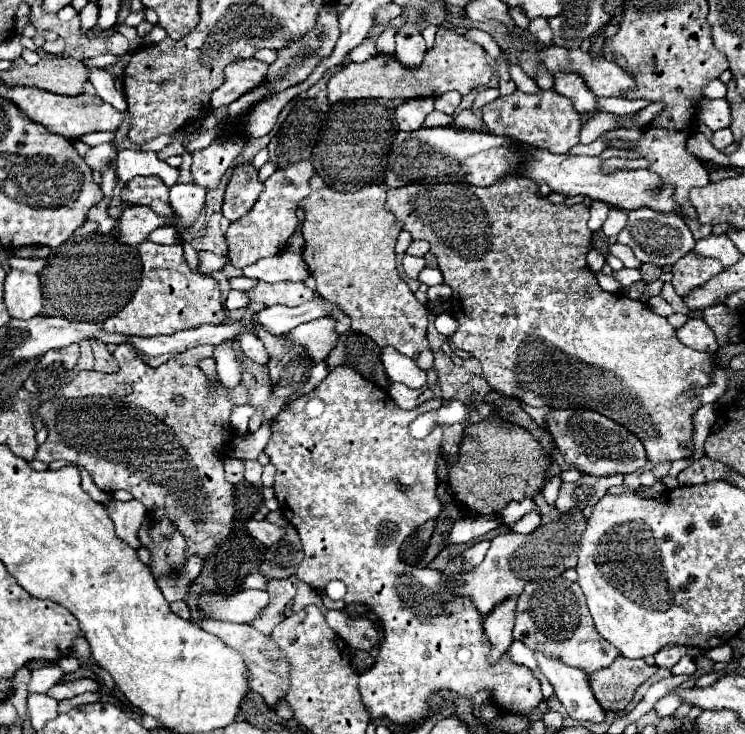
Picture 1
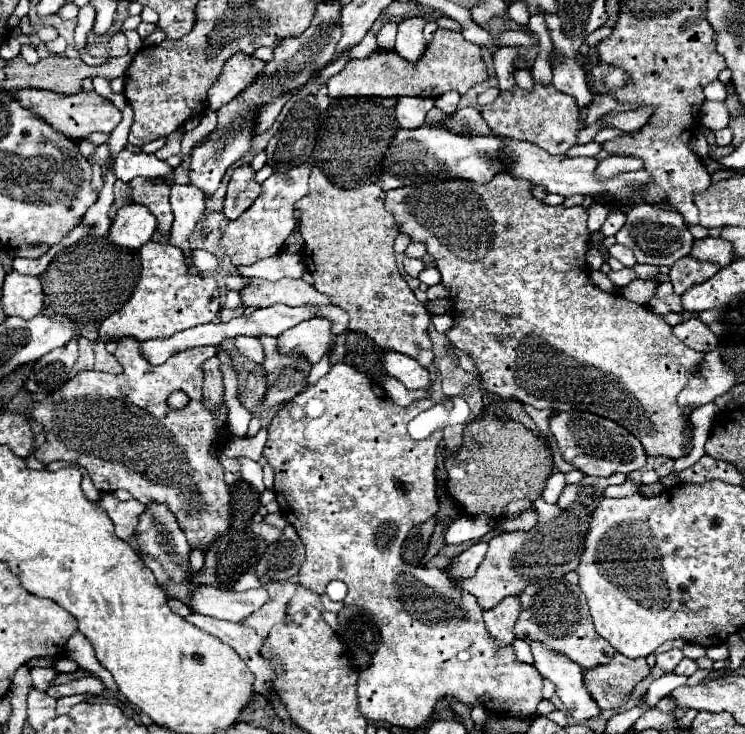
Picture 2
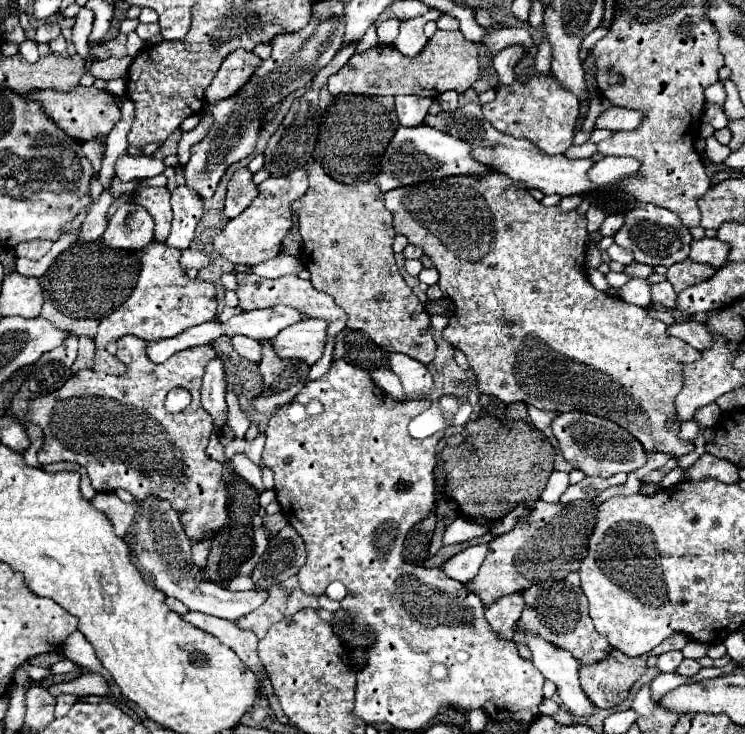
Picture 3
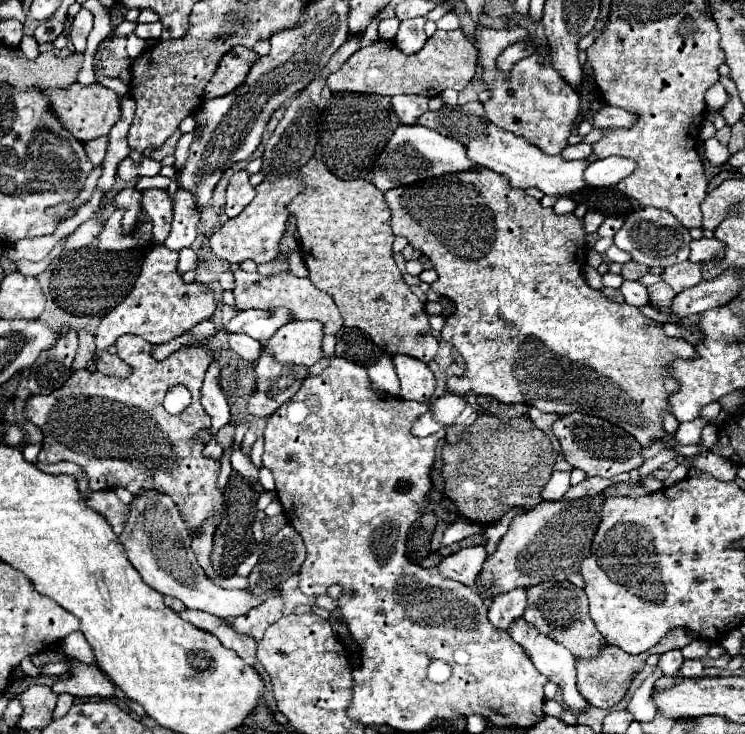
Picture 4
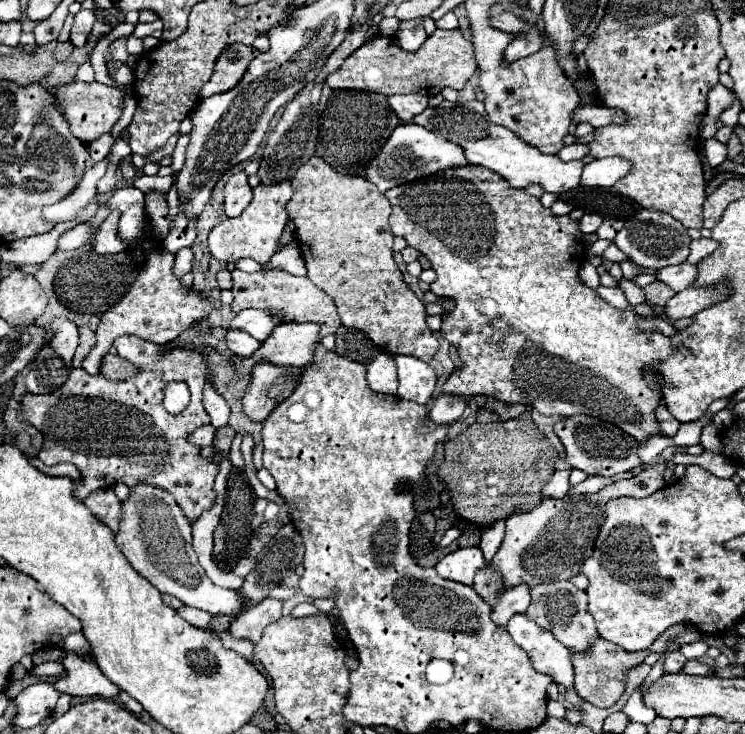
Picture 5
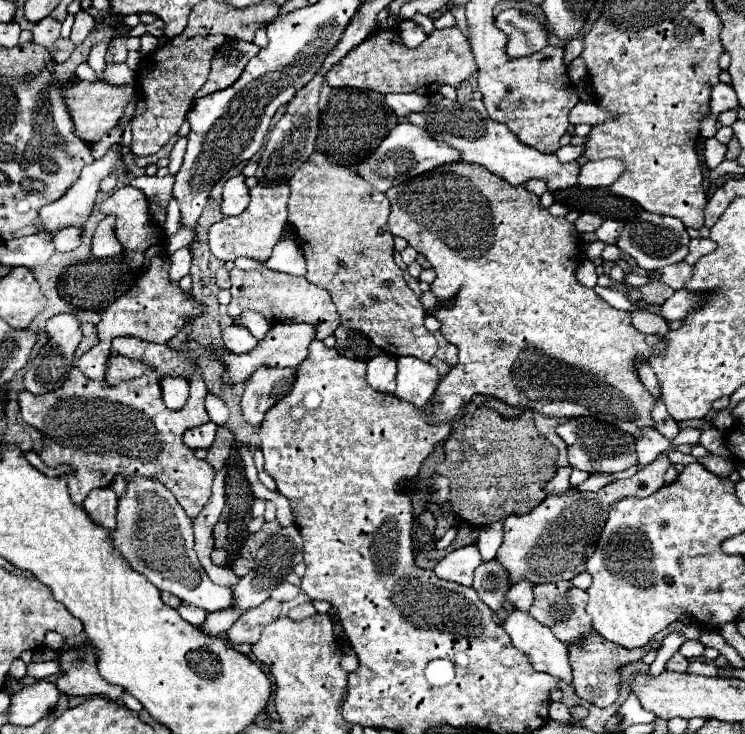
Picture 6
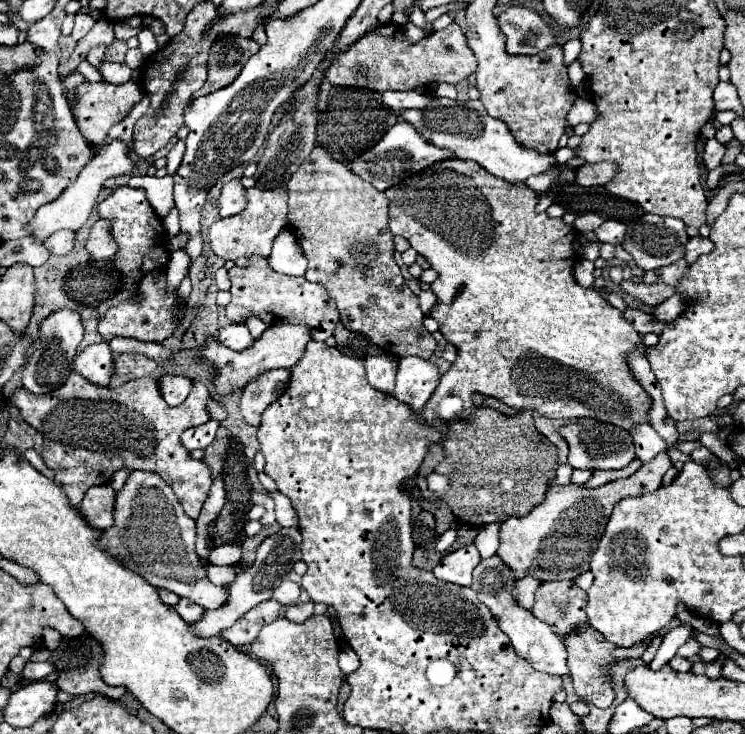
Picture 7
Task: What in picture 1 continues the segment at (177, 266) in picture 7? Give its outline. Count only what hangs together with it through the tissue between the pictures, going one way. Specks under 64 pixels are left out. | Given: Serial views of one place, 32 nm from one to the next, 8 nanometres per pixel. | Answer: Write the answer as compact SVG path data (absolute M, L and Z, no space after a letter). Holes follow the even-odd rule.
M198 252L198 258L200 258L198 268L200 268L204 274L206 274L206 272L220 270L220 268L226 264L226 260L228 260L226 254L224 254L224 256L216 256L216 254L210 254L210 252Z

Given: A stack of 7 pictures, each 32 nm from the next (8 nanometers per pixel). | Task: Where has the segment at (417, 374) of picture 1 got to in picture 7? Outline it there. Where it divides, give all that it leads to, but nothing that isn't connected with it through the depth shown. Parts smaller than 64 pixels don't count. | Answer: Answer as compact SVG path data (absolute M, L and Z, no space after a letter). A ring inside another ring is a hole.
M416 356L400 358L396 374L396 390L392 394L400 402L412 406L414 412L420 412L434 394L438 382L440 382L438 368L430 360L422 360Z

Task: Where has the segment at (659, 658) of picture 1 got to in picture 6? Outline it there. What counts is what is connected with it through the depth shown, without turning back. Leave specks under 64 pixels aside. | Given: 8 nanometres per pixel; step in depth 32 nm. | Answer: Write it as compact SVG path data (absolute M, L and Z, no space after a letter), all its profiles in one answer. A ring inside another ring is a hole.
M676 652L676 654L666 662L666 670L672 670L672 672L684 672L686 666L688 666L688 660L686 660L680 652Z

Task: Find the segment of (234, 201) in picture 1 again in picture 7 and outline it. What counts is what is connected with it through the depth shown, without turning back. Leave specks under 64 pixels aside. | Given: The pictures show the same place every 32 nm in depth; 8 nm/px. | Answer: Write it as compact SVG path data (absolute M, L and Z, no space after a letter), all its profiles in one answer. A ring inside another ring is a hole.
M240 178L230 180L224 184L222 188L222 196L220 196L220 216L236 216L246 208L246 188L242 186Z

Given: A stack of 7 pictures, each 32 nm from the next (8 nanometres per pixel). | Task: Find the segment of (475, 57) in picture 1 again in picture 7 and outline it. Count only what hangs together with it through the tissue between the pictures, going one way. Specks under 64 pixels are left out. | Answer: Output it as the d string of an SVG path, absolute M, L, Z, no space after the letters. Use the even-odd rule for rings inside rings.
M390 24L370 30L362 40L338 56L324 76L332 86L354 86L376 92L420 90L422 94L430 94L438 84L458 84L474 72L476 58L458 24L450 24L446 30L428 34L416 46L406 42L400 26Z

